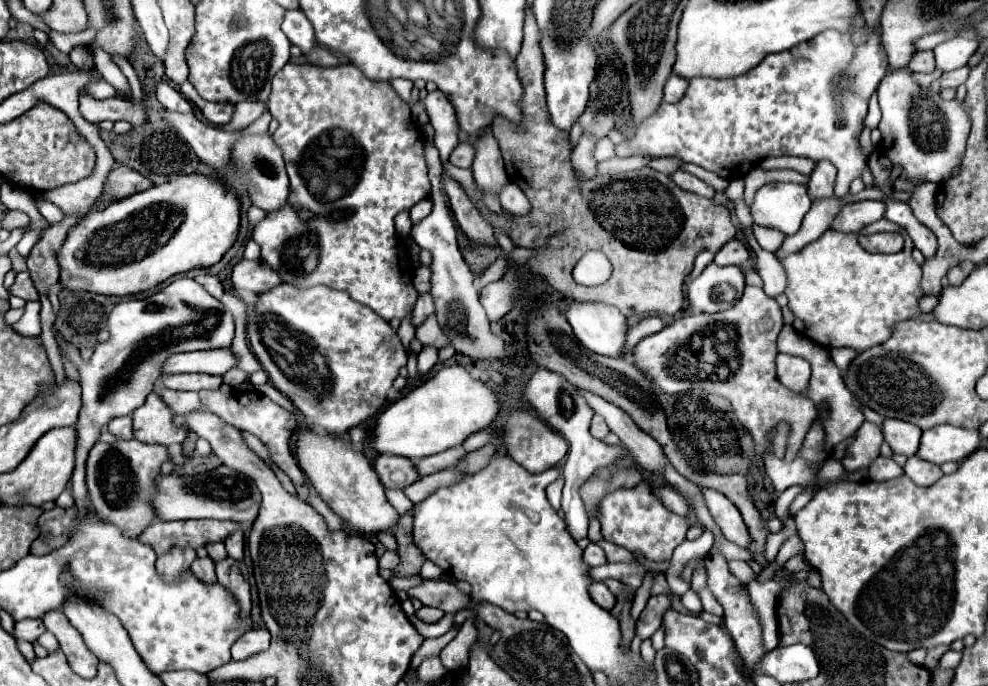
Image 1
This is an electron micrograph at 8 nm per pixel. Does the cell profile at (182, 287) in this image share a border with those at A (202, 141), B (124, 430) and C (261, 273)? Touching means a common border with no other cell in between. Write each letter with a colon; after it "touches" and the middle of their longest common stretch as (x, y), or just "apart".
A: apart
B: touches (116, 417)
C: apart

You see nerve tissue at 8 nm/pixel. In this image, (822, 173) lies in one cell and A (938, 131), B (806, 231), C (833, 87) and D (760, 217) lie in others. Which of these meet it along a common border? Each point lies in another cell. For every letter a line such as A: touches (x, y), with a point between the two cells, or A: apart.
A: apart
B: touches (823, 198)
C: touches (836, 169)
D: touches (808, 193)

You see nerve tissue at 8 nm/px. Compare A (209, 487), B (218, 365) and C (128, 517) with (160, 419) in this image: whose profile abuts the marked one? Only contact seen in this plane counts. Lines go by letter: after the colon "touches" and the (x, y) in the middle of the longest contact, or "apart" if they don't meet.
A: apart
B: apart
C: touches (150, 443)

